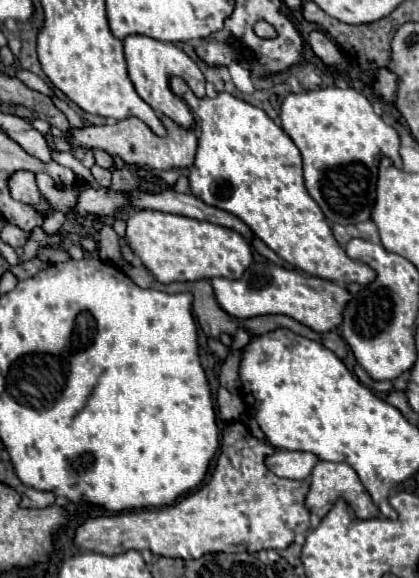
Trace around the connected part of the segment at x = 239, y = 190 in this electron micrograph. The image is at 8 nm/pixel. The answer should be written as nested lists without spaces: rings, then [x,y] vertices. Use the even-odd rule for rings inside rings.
[[[171,78],[169,86],[173,94],[177,94],[181,100],[187,102],[191,112],[199,120],[199,130],[201,130],[199,148],[193,168],[189,168],[191,192],[197,198],[241,218],[253,230],[253,234],[259,236],[277,256],[281,256],[283,260],[287,260],[289,264],[301,268],[311,276],[319,276],[323,280],[331,280],[339,284],[353,284],[353,282],[369,284],[375,280],[375,272],[367,264],[351,260],[333,238],[321,208],[307,194],[303,186],[301,154],[297,146],[261,108],[255,108],[227,92],[219,92],[215,98],[207,98],[207,96],[197,98],[181,78]]]

